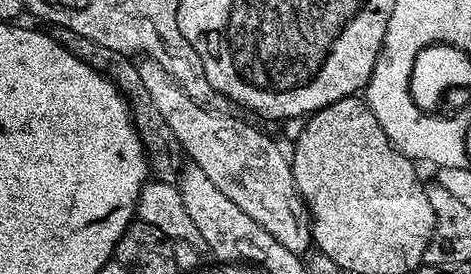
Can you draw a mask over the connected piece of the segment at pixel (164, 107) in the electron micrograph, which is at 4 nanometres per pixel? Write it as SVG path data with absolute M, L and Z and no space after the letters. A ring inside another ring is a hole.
M143 58L137 66L140 81L144 81L144 89L148 89L152 102L156 104L156 110L162 114L164 121L168 121L172 133L176 133L176 141L180 141L189 162L193 166L204 169L206 176L212 180L212 185L216 185L216 189L220 189L220 193L224 193L228 201L236 201L236 205L240 205L240 209L244 209L244 213L248 213L252 221L268 229L268 233L272 233L272 237L276 237L276 241L280 241L284 249L292 249L299 253L311 250L310 211L306 208L306 202L302 200L302 194L298 192L294 169L287 152L285 155L264 132L253 127L252 124L245 123L242 119L233 119L230 113L201 107L196 101L192 101L192 97L188 97L188 93L184 93L174 82L174 78L154 59Z

